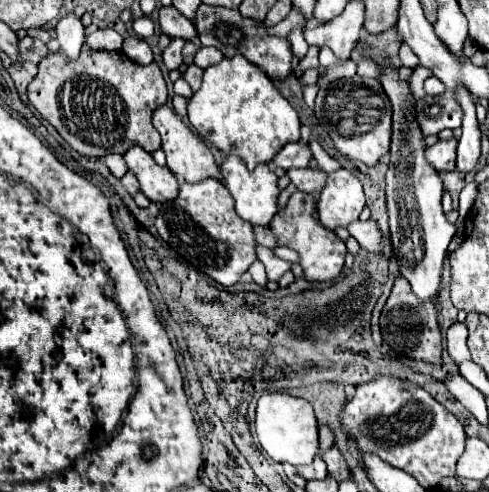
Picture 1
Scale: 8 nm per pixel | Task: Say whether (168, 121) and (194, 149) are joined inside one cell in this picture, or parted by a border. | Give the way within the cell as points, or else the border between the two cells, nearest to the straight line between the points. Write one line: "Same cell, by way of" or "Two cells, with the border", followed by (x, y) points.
Same cell, by way of (179, 139)

